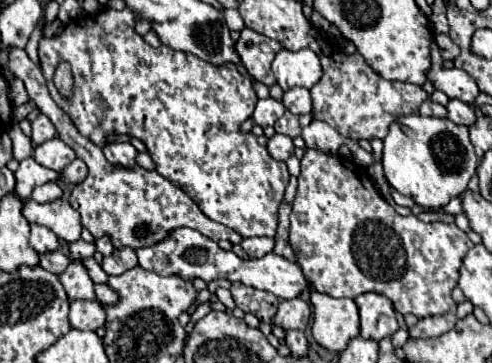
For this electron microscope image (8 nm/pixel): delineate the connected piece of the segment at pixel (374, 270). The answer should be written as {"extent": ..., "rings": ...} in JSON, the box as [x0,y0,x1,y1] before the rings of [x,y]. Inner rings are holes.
{"extent":[289,149,473,319],"rings":[[[305,149],[305,155],[301,159],[301,175],[297,177],[299,179],[299,187],[297,187],[297,195],[295,195],[295,201],[293,201],[293,213],[291,213],[291,229],[289,229],[289,239],[291,239],[291,247],[295,249],[297,253],[297,263],[299,267],[303,269],[305,277],[311,281],[311,285],[321,291],[321,293],[327,293],[331,297],[359,297],[361,293],[367,293],[367,291],[375,291],[375,293],[381,293],[385,297],[389,297],[395,305],[395,309],[403,315],[407,313],[413,313],[417,315],[419,319],[423,317],[431,317],[431,315],[443,315],[443,313],[455,313],[455,307],[457,303],[453,301],[451,297],[451,291],[457,287],[457,281],[459,281],[459,269],[463,265],[463,257],[467,255],[467,251],[473,247],[473,241],[467,237],[467,233],[463,233],[455,223],[443,223],[443,221],[435,221],[435,223],[423,223],[421,219],[417,219],[415,215],[399,215],[379,193],[377,189],[373,187],[373,181],[367,173],[365,167],[359,167],[355,165],[353,161],[349,159],[343,159],[339,155],[329,155],[329,153],[323,153],[319,149]]]}

